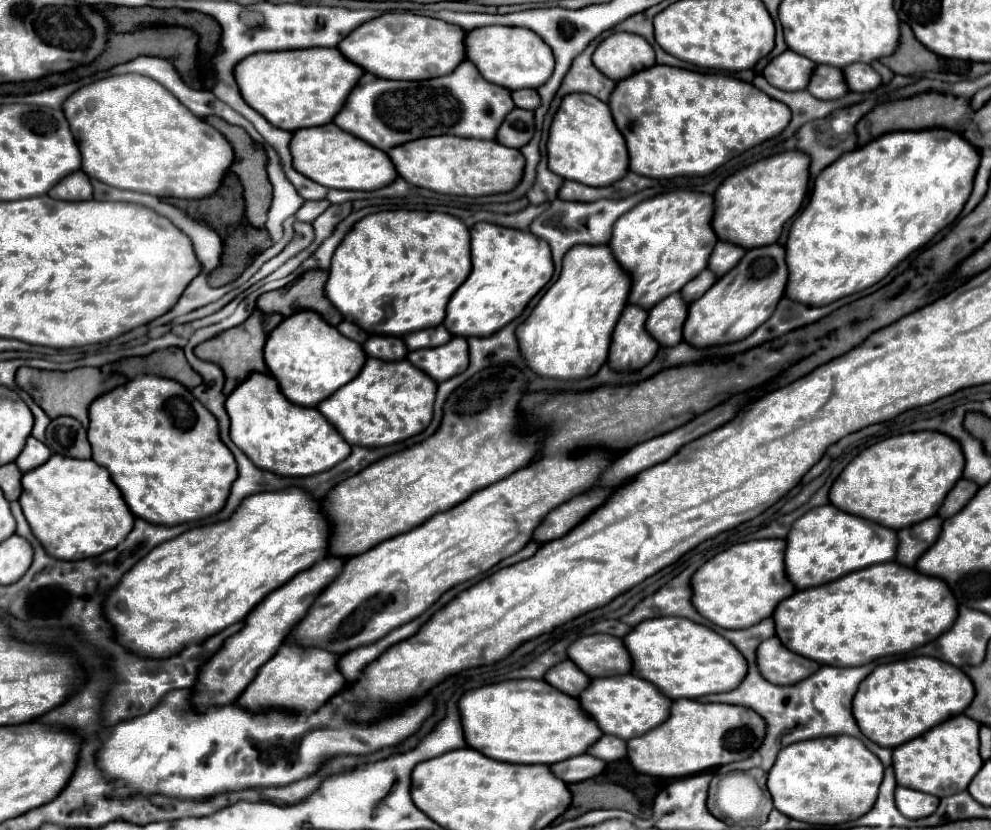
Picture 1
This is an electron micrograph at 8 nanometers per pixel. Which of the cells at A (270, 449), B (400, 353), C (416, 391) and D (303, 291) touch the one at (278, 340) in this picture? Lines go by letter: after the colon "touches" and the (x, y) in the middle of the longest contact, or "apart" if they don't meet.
A: touches (286, 396)
B: touches (365, 352)
C: touches (344, 385)
D: touches (314, 312)

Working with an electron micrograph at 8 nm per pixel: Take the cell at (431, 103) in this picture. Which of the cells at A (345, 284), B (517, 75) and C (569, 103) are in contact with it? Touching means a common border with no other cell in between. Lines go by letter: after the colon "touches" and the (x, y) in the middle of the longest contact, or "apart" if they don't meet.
A: apart
B: touches (486, 79)
C: apart

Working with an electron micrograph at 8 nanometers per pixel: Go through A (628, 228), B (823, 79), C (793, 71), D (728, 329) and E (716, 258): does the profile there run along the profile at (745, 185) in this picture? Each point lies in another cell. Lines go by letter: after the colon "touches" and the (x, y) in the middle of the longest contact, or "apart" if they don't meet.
A: touches (712, 217)
B: apart
C: apart
D: touches (761, 246)
E: touches (733, 244)

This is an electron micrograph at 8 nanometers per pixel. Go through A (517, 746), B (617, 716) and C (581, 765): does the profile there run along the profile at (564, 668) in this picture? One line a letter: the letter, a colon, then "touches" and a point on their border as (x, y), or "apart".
A: touches (559, 690)
B: touches (585, 688)
C: apart

